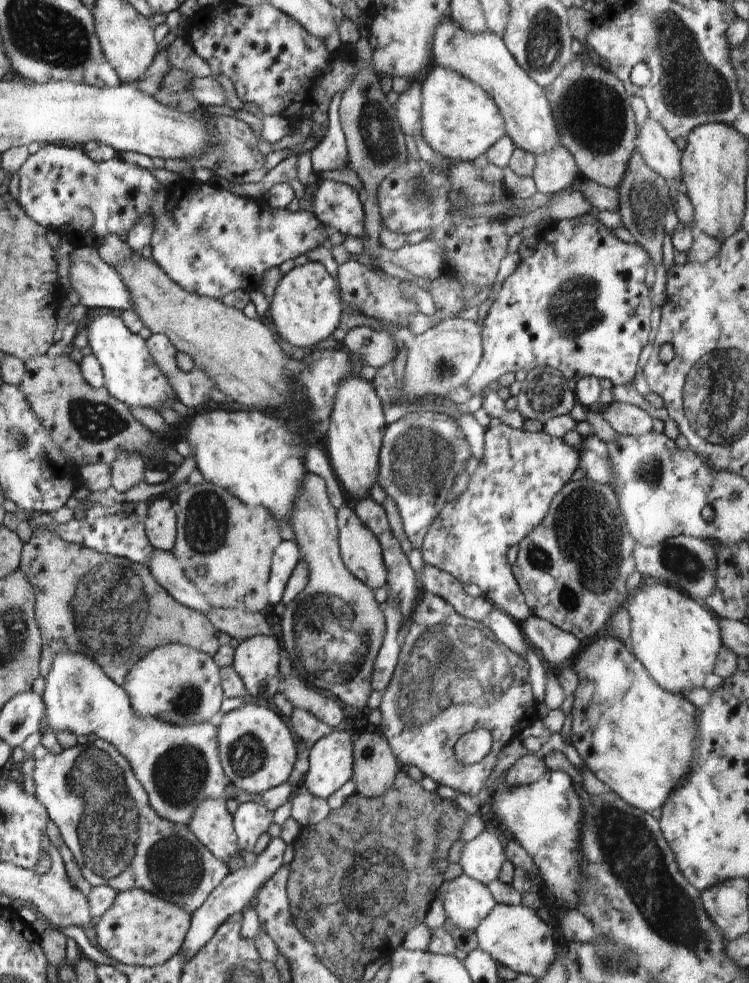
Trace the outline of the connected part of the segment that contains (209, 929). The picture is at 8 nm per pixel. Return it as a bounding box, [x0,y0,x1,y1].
[181,837,286,961]

